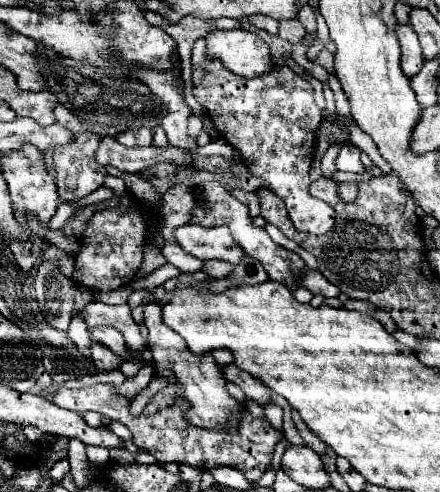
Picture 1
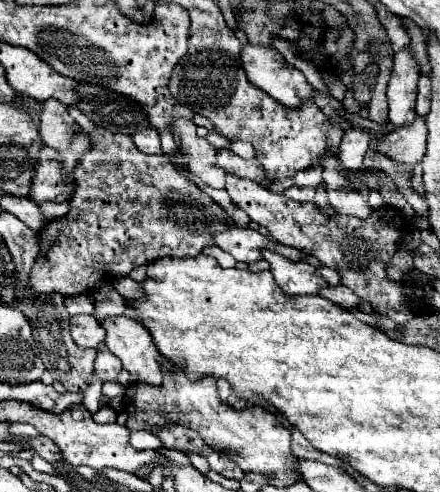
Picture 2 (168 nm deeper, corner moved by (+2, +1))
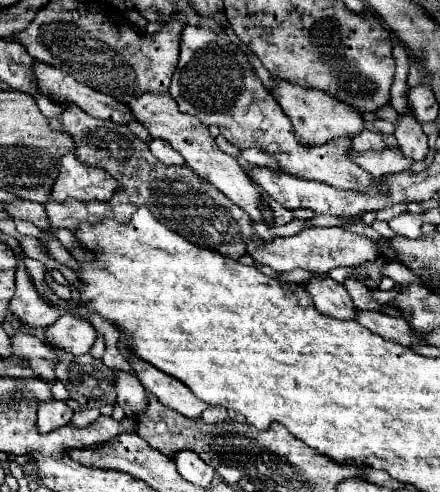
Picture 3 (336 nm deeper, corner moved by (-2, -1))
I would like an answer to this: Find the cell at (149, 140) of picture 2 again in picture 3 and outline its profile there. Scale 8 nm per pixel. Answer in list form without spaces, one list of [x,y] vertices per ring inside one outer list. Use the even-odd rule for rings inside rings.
[[[152,139],[152,141],[148,143],[148,147],[152,149],[152,153],[154,153],[164,165],[184,165],[184,159],[180,157],[178,151],[174,151],[174,149],[170,147],[168,141],[164,141],[164,139]]]

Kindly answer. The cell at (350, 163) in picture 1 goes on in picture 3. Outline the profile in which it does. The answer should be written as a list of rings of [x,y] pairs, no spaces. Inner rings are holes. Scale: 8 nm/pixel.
[[[362,131],[356,137],[352,137],[352,149],[356,151],[370,151],[370,149],[384,149],[386,143],[382,139],[380,133],[372,133],[372,131]]]

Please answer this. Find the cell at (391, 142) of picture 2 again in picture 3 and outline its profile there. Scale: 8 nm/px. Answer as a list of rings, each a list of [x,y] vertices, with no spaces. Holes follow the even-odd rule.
[[[384,147],[380,151],[366,151],[366,153],[356,153],[356,151],[350,153],[354,157],[354,163],[358,163],[372,177],[410,171],[414,165],[414,161],[408,161],[408,157],[404,157],[404,153],[400,153],[400,149],[396,147]]]

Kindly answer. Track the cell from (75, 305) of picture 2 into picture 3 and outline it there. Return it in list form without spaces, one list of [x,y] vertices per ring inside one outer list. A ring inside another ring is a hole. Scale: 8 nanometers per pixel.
[[[18,261],[16,267],[16,293],[10,299],[10,311],[30,327],[52,325],[64,313],[58,305],[48,305],[48,301],[40,297],[24,261]]]

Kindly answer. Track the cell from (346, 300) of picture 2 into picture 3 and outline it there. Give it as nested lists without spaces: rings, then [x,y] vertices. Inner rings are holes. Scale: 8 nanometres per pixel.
[[[356,309],[356,317],[354,317],[360,325],[364,325],[366,329],[370,329],[372,333],[382,335],[384,339],[396,341],[400,345],[414,345],[414,343],[424,343],[424,339],[420,335],[414,335],[408,329],[408,323],[402,319],[396,319],[392,315],[386,315],[382,311],[362,311]]]

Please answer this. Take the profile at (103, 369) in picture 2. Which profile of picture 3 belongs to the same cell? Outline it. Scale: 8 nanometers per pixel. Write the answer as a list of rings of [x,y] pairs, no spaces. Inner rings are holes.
[[[114,369],[114,389],[116,389],[116,395],[118,395],[116,403],[124,409],[124,413],[128,417],[138,417],[144,411],[148,397],[146,397],[146,391],[140,385],[136,375]]]

